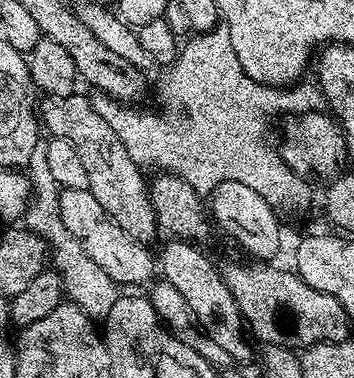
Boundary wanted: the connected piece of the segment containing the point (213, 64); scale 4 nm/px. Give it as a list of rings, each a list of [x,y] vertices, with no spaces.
[[[225,25],[188,38],[182,44],[174,63],[164,71],[167,72],[159,79],[159,103],[163,106],[160,115],[155,111],[138,111],[138,106],[120,103],[110,95],[95,93],[90,96],[97,113],[101,113],[105,121],[109,121],[113,133],[121,137],[121,145],[129,149],[129,157],[133,157],[138,167],[159,167],[155,169],[183,178],[200,197],[210,196],[212,189],[221,181],[241,181],[241,185],[249,185],[249,189],[261,193],[261,197],[265,197],[265,201],[269,201],[276,212],[303,211],[310,205],[311,187],[307,184],[310,182],[289,165],[285,165],[278,150],[263,140],[263,134],[267,131],[267,122],[274,115],[287,117],[292,113],[303,115],[306,111],[316,110],[317,87],[314,82],[300,81],[290,89],[284,89],[267,87],[253,81],[253,77],[249,77],[245,69],[241,69],[241,61],[237,61],[237,53],[233,53],[231,30]]]

